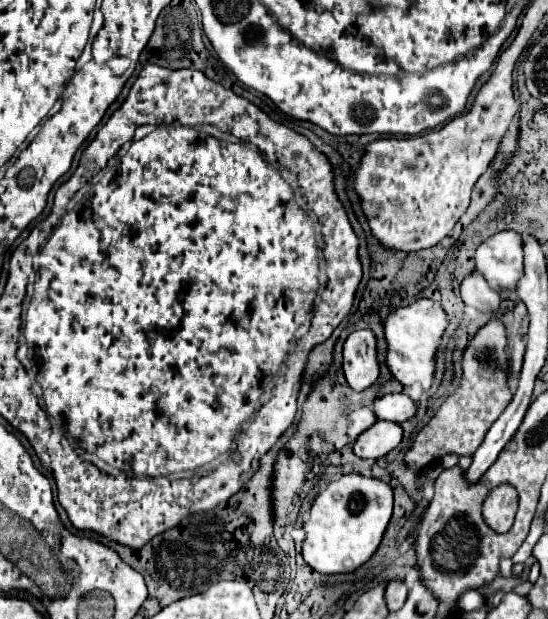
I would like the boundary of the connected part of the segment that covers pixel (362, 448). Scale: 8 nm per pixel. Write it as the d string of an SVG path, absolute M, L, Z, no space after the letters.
M380 420L362 436L358 436L354 444L354 454L368 460L378 460L380 456L386 456L402 442L402 426L396 422L384 422Z

